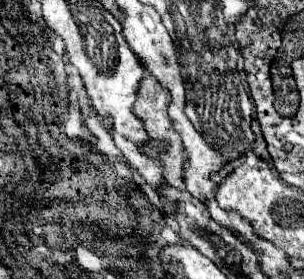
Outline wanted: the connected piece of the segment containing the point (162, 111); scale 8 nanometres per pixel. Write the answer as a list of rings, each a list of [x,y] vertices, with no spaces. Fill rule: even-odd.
[[[146,73],[146,77],[142,77],[140,85],[138,85],[138,95],[136,95],[136,103],[132,107],[132,113],[142,119],[144,123],[144,131],[148,135],[148,139],[138,145],[138,149],[150,157],[150,159],[156,159],[162,163],[162,177],[168,185],[176,187],[176,189],[184,189],[184,165],[188,161],[186,157],[186,151],[184,151],[184,145],[182,145],[182,137],[176,133],[176,129],[172,127],[172,121],[170,121],[170,115],[168,115],[168,105],[170,105],[170,93],[158,83],[158,79],[150,73]]]

